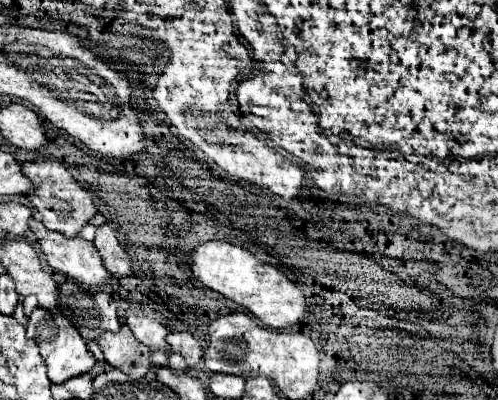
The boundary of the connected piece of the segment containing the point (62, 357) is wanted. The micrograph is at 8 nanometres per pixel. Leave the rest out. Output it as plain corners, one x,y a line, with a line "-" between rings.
36,307
30,315
30,319
28,319
26,329
28,329
28,337
36,337
36,343
40,347
40,353
42,353
44,361
46,361
48,377
50,377
52,383
64,383
70,377
88,373
96,365
96,359
88,351
84,339
78,335
76,327
72,327
72,323
64,315
50,313
42,307

